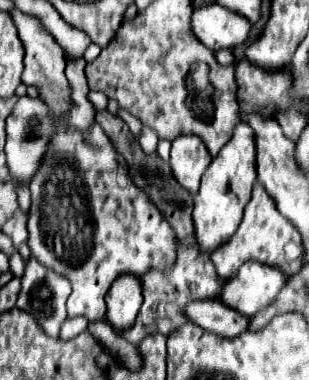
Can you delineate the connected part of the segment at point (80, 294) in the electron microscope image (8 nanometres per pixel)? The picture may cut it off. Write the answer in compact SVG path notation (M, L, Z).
M93 124L89 132L75 132L75 130L63 130L59 128L59 132L53 136L51 140L51 148L49 152L45 154L43 158L43 164L39 168L39 172L33 176L31 184L29 184L29 190L31 190L31 210L29 210L29 248L31 248L31 254L47 268L67 276L73 284L73 292L67 300L67 312L69 312L69 318L73 316L87 316L91 322L95 320L103 320L105 318L105 294L111 286L111 282L121 276L121 274L133 274L137 278L143 276L143 272L149 272L151 268L159 268L159 270L167 270L171 264L175 264L175 256L177 256L177 240L175 240L175 232L171 232L171 226L167 224L167 218L163 216L163 212L159 212L159 208L155 208L155 204L151 204L151 200L147 200L147 194L135 186L135 182L131 180L131 174L129 174L129 168L123 166L119 162L119 154L117 150L113 148L111 140L107 138L107 134L101 130L99 124Z

